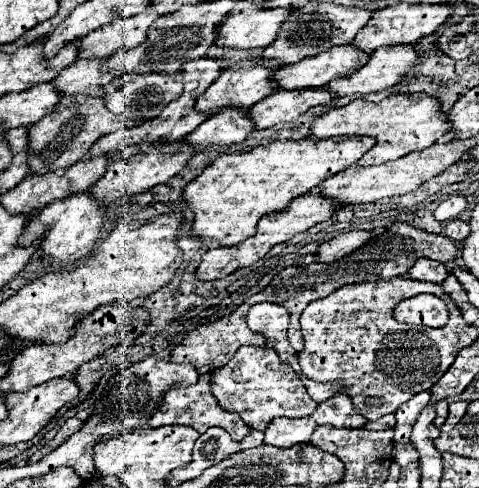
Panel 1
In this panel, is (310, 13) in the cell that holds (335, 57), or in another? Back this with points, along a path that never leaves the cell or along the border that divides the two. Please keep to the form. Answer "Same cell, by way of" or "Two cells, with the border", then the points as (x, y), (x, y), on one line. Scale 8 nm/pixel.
Two cells, with the border (283, 65), (295, 64), (310, 56), (317, 56), (322, 52), (327, 52), (330, 48), (353, 43)

